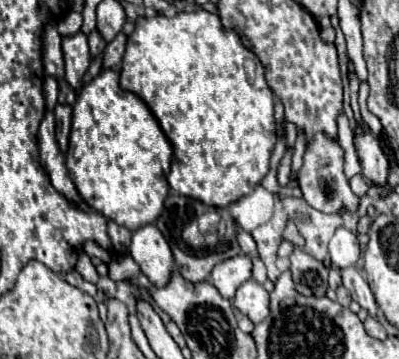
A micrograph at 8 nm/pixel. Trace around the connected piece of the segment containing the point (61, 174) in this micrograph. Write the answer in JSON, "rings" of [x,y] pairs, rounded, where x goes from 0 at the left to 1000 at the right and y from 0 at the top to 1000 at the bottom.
{"rings":[[[118,309],[103,354],[98,354],[98,432],[103,432],[103,454],[133,510],[133,521],[163,543],[168,554],[183,560],[203,560],[198,538],[183,515],[183,504],[168,487],[168,465],[163,465],[163,437],[148,421],[143,387],[138,387],[138,331],[133,331],[133,309]]]}

